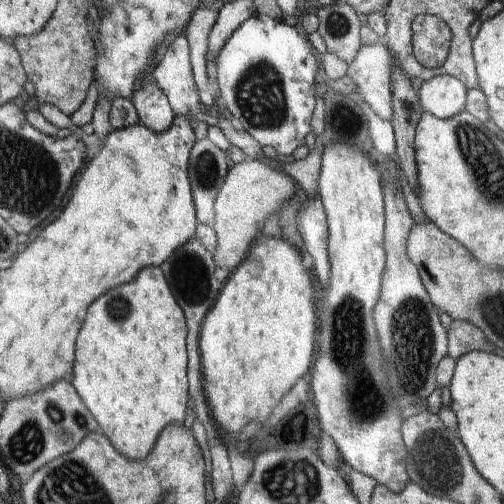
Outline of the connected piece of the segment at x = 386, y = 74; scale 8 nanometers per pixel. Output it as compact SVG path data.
M383 41L370 46L362 45L354 62L347 68L348 78L358 84L358 96L388 122L393 117L391 58L392 54Z

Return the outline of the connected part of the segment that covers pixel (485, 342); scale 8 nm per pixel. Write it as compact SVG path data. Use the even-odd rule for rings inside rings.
M453 320L447 331L449 355L457 361L461 356L472 351L494 353L496 347L485 337L485 334L468 321Z

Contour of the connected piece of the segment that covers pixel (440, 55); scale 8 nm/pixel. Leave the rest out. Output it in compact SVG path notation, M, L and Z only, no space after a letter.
M418 15L412 23L413 53L427 69L442 67L451 47L451 30L434 15Z

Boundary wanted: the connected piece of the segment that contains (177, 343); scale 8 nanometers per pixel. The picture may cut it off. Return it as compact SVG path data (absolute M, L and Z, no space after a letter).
M160 267L143 268L132 282L110 289L87 308L76 339L76 356L69 379L98 421L101 432L130 460L146 458L164 427L184 424L190 397L186 380L186 336L183 310Z

